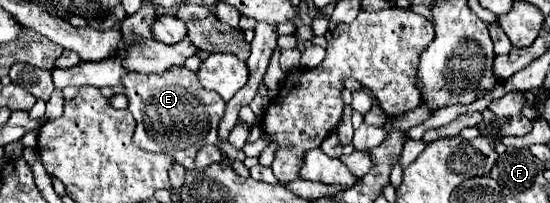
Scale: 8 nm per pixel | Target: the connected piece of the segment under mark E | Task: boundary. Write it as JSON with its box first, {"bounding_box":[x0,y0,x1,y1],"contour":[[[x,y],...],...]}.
{"bounding_box":[120,67,246,169],"contour":[[[170,67],[164,73],[126,73],[120,79],[124,95],[130,95],[128,111],[136,119],[134,143],[140,147],[146,145],[146,151],[162,151],[172,155],[186,169],[194,169],[196,151],[204,145],[220,147],[230,161],[244,161],[246,155],[242,149],[236,149],[228,141],[222,141],[218,135],[218,123],[224,117],[226,103],[224,99],[200,85],[196,73],[186,67]]]}

